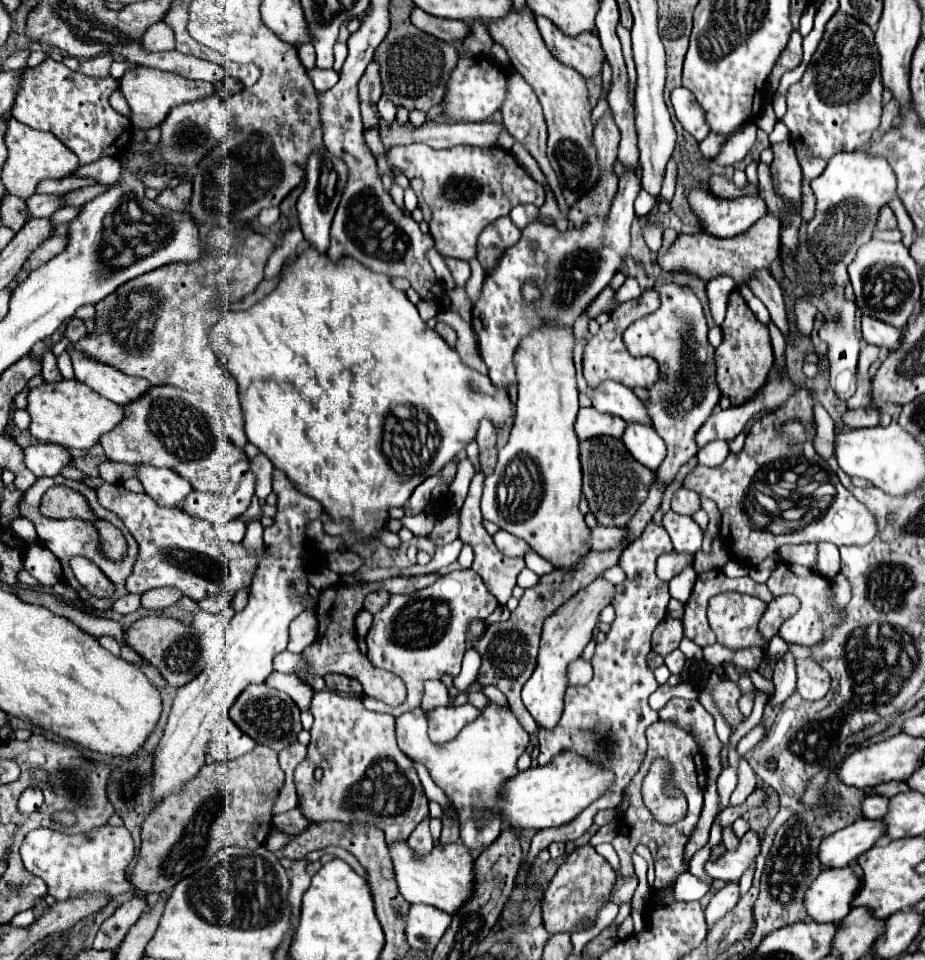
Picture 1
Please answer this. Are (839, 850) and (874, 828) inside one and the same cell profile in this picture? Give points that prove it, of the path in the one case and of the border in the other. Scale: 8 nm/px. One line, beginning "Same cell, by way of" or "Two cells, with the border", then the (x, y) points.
Same cell, by way of (857, 838)

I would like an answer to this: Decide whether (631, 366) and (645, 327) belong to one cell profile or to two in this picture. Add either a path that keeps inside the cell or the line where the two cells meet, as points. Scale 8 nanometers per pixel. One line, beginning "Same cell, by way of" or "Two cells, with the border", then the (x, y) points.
Two cells, with the border (655, 360), (651, 356), (637, 357), (637, 355), (630, 354), (630, 351), (624, 344), (623, 335), (630, 324), (656, 311)

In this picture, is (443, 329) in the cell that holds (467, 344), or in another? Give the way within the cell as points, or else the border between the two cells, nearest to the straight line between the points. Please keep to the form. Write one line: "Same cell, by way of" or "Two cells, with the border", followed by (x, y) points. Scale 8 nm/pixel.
Two cells, with the border (444, 322), (446, 324), (449, 324), (456, 331), (457, 342), (454, 348)

